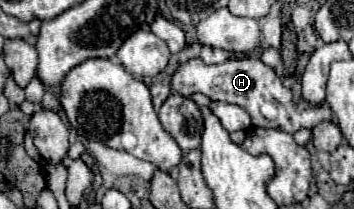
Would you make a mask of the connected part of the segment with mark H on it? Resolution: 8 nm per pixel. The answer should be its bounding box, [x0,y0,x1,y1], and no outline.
[172,55,330,133]

